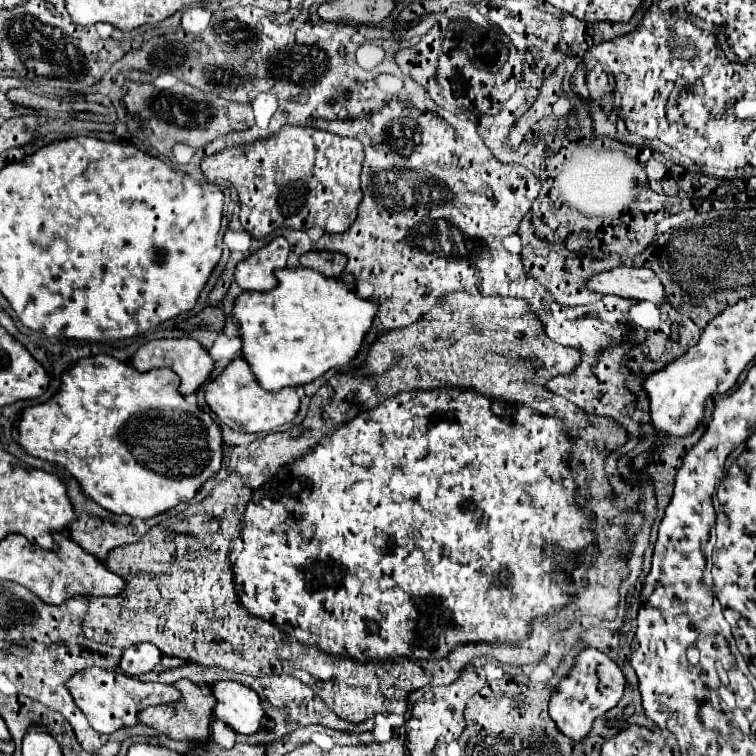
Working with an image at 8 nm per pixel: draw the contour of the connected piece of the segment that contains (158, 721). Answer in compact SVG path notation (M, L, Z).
M178 680L172 686L182 692L180 704L174 704L174 708L172 708L172 704L150 706L144 712L140 712L140 722L158 730L160 734L166 734L166 736L174 738L174 740L202 740L202 742L206 742L210 738L210 722L214 720L212 708L216 704L212 692L204 690L198 684L192 684L190 680Z

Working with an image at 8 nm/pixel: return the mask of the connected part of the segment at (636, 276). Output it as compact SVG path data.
M620 266L620 268L604 270L592 276L592 280L588 280L588 288L592 288L592 292L598 294L650 300L654 304L660 304L664 300L664 288L658 276L650 268Z

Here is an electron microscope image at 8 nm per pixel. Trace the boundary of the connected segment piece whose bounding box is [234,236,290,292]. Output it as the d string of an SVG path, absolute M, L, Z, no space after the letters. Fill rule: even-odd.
M282 236L274 238L270 244L258 248L254 254L238 262L234 270L236 284L242 290L258 290L258 292L266 292L274 288L276 286L274 270L286 266L288 252L290 252L290 246L286 238Z

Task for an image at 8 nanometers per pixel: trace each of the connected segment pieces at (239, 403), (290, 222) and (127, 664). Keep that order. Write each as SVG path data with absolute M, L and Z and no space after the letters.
M238 356L222 370L220 376L216 376L206 386L206 404L220 418L220 422L232 430L272 432L274 428L294 420L300 406L300 398L296 394L296 388L282 388L278 392L268 392L260 388L254 380L254 374L250 372L248 362Z
M282 126L276 134L256 140L252 144L228 146L202 160L202 172L206 178L228 180L240 196L240 222L252 238L264 238L272 230L284 226L294 230L308 230L320 226L324 232L346 232L356 218L356 208L362 200L360 170L364 150L358 138L338 136L312 126Z
M136 644L124 650L120 660L120 670L126 674L144 674L150 672L160 658L160 650L154 644Z

